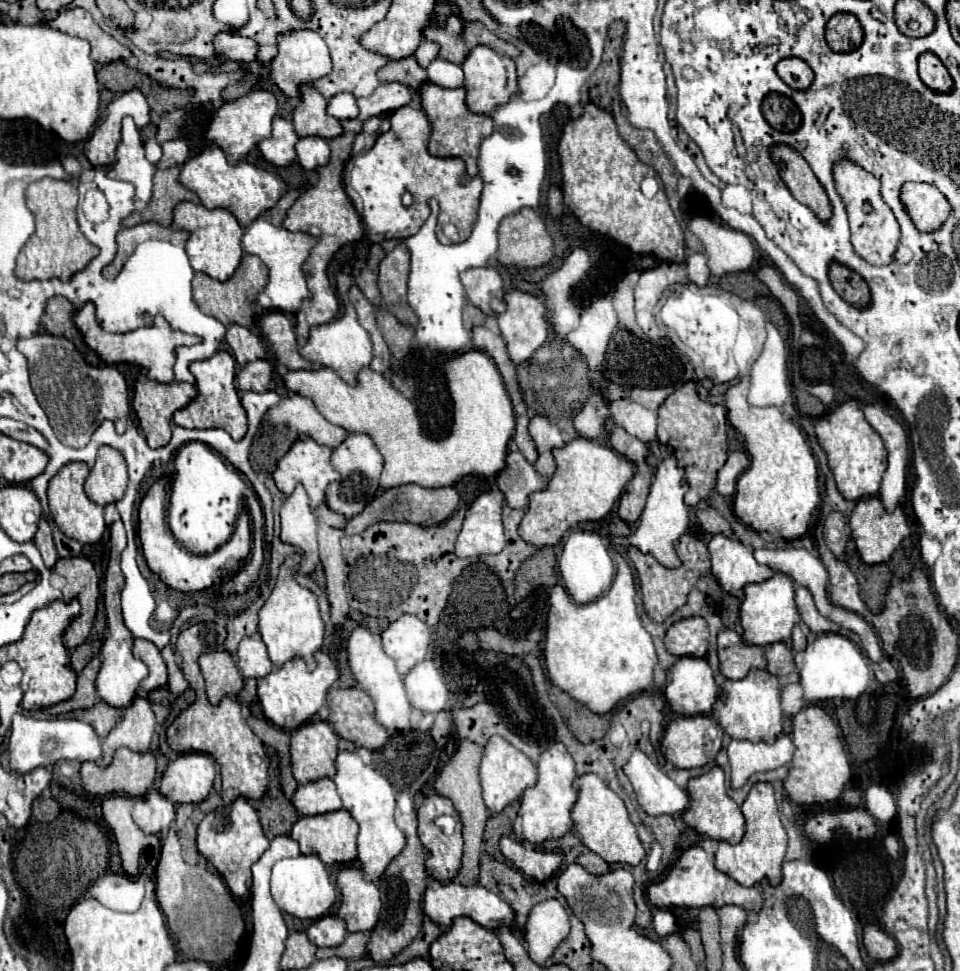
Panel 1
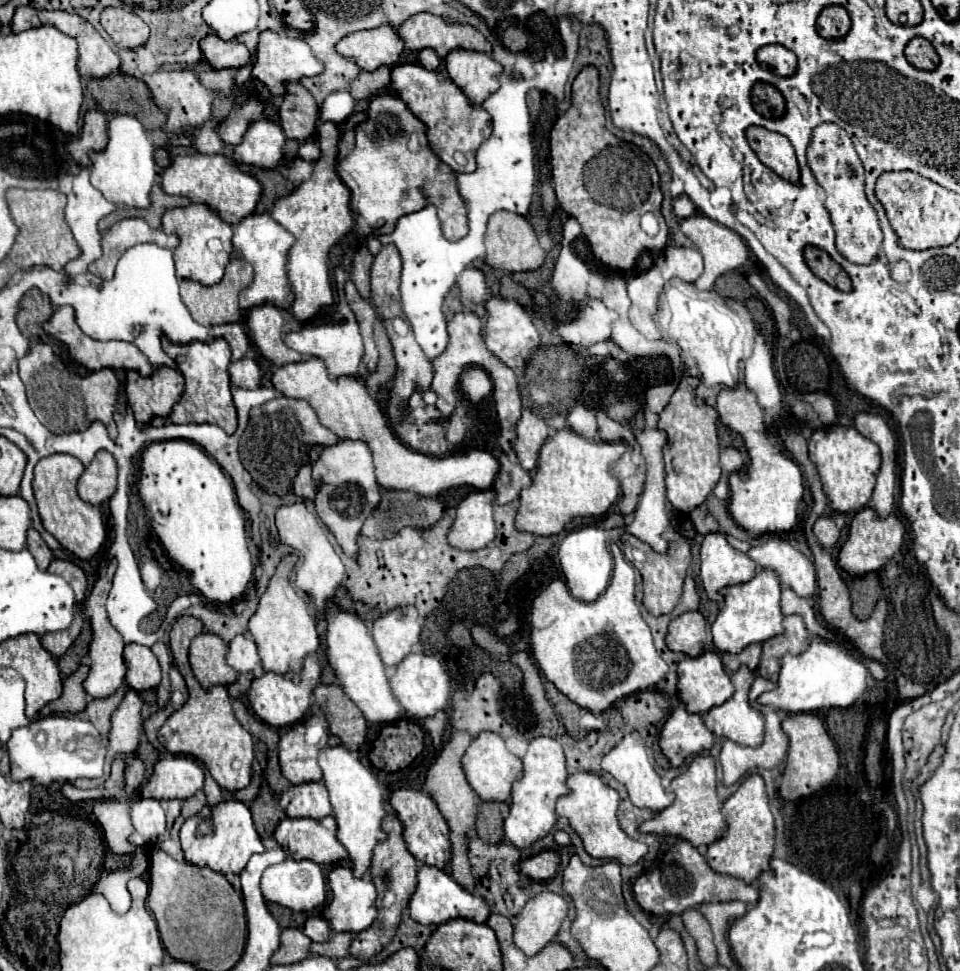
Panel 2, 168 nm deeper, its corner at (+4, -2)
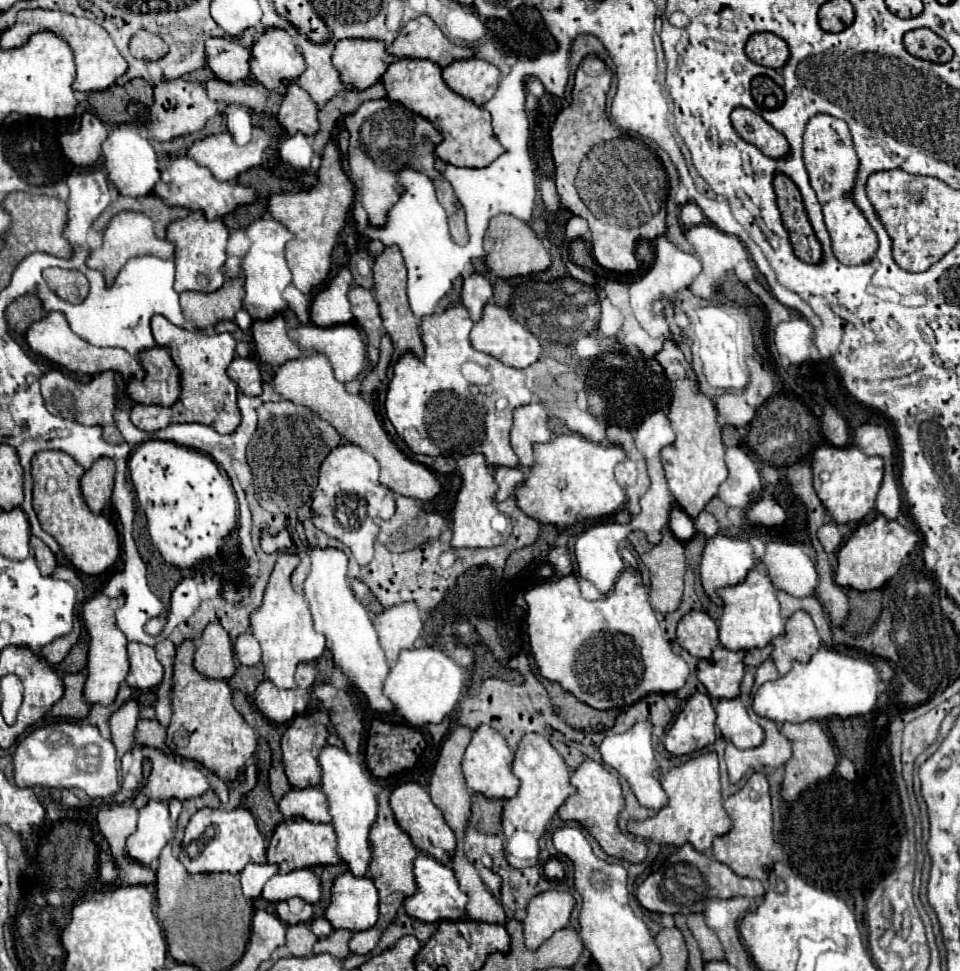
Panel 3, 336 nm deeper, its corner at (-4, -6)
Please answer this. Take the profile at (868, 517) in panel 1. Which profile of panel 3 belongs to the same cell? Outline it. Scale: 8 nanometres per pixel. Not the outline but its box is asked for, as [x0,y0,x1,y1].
[836,516,918,590]

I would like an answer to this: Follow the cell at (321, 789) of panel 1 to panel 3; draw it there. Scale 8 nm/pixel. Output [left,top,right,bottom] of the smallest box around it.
[278,786,332,822]

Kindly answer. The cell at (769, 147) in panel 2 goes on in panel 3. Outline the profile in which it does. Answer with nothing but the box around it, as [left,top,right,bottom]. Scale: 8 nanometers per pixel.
[730,108,788,158]

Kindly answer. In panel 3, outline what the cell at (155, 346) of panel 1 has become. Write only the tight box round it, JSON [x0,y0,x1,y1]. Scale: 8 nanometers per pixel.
[26,312,144,380]

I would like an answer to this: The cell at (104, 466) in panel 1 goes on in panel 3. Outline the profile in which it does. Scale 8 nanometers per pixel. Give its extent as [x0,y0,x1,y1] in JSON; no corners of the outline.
[80,458,114,514]

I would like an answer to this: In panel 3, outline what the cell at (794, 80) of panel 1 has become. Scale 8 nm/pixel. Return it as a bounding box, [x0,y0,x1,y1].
[746,32,788,68]

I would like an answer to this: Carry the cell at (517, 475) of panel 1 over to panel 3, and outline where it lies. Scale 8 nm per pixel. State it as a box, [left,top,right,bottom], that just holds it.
[494,468,524,498]

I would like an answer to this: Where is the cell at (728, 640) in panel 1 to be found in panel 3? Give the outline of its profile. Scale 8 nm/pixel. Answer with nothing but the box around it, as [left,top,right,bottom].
[744,644,772,668]

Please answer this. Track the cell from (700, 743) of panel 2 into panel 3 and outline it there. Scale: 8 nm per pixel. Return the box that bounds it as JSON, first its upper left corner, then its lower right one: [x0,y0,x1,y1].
[664,692,716,756]

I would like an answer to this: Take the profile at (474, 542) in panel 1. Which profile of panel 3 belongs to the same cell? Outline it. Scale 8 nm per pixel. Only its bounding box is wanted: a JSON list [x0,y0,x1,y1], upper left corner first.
[452,454,512,548]

